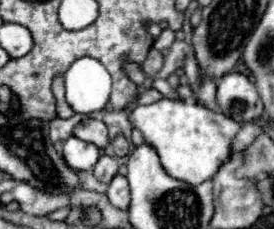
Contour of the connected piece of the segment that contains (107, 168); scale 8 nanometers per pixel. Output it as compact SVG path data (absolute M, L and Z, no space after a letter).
M102 155L102 157L98 159L98 163L94 165L92 171L94 171L94 177L96 177L98 181L102 181L102 183L110 183L112 177L118 173L118 163L116 163L114 157Z

